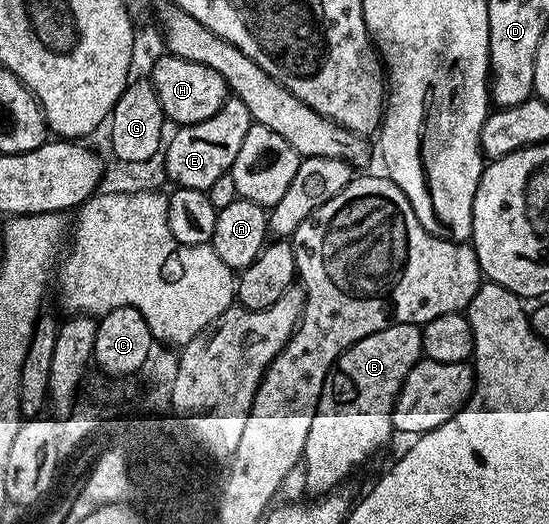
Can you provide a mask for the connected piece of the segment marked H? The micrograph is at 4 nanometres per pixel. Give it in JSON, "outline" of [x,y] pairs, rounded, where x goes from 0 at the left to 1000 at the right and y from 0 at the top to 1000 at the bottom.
{"outline":[[[308,97],[281,116],[270,153],[284,174],[284,189],[295,206],[295,221],[304,233],[319,231],[319,240],[364,235],[372,227],[386,227],[393,212],[410,197],[415,183],[412,153],[386,128],[372,128],[372,120],[357,120],[350,113],[335,113]]]}

